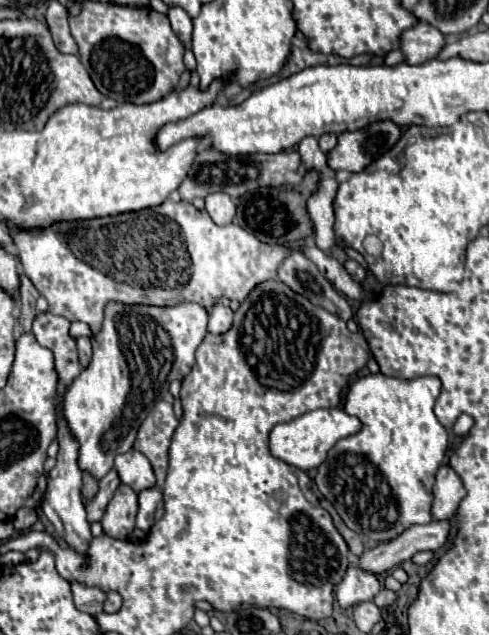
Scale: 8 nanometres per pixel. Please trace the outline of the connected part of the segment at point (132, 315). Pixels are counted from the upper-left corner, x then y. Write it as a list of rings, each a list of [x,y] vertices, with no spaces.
[[[108,303],[104,311],[104,323],[98,333],[92,335],[92,361],[72,381],[64,397],[64,417],[72,435],[80,441],[80,469],[102,479],[120,453],[132,449],[136,433],[154,409],[156,401],[168,399],[168,387],[174,379],[184,379],[194,365],[194,351],[206,335],[208,311],[196,303],[180,303],[172,307],[154,305],[124,305]]]

